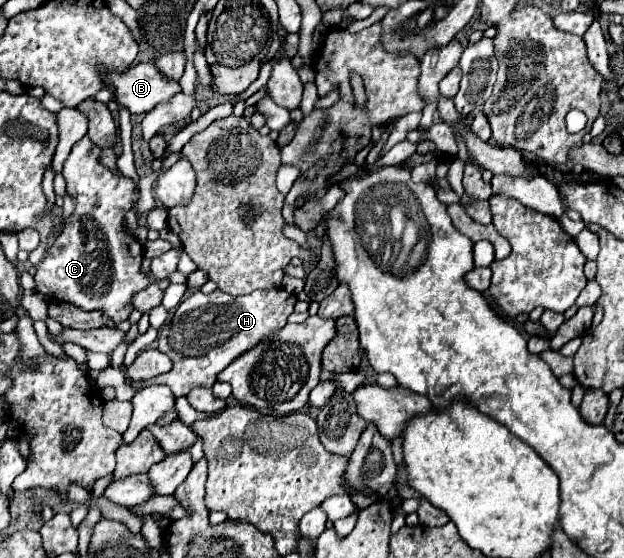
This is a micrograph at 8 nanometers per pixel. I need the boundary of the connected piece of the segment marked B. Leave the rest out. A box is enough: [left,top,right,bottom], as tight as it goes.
[104,62,182,114]

